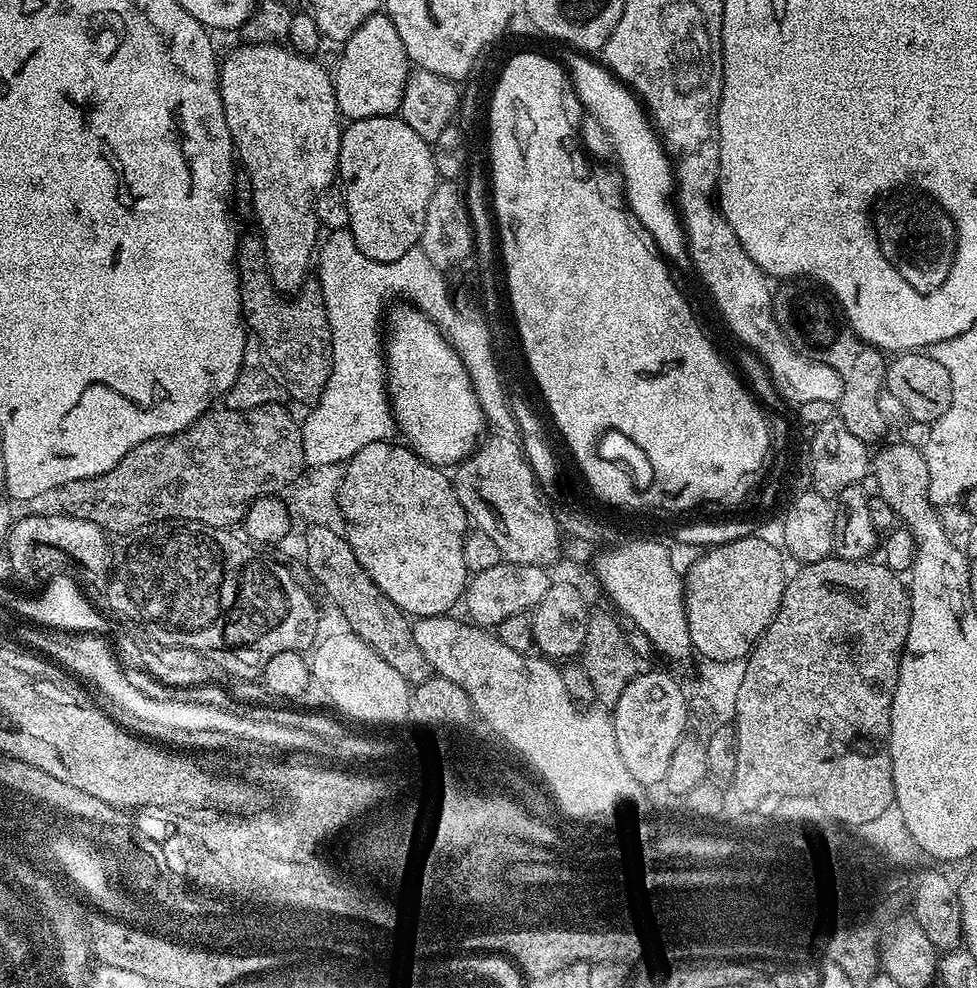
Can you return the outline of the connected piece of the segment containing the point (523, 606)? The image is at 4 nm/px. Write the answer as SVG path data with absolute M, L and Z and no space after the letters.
M502 560L498 566L475 573L462 598L466 602L467 616L477 627L494 628L512 614L535 609L546 596L552 577L543 565L514 564Z

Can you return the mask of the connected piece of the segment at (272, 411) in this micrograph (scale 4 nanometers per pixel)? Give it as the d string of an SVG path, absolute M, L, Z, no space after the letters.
M279 403L263 404L254 410L209 410L199 416L185 432L150 438L134 446L134 450L130 450L130 454L126 454L126 458L122 458L122 462L118 462L118 466L114 466L114 470L105 476L66 482L58 489L61 504L76 513L76 516L91 517L91 521L108 534L136 534L149 526L178 520L193 520L206 526L231 529L243 521L255 500L283 493L283 488L285 491L295 484L305 471L300 433L302 424L284 407L283 403Z

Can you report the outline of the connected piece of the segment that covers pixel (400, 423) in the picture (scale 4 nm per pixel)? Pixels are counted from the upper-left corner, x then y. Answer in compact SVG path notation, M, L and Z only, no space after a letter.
M400 306L389 307L386 312L386 339L382 351L386 357L386 383L392 417L396 419L399 435L404 435L407 447L428 463L437 466L459 465L461 460L471 456L486 432L486 417L480 408L472 379L464 369L462 358L452 349L452 343L444 337L439 326L415 307L396 307Z

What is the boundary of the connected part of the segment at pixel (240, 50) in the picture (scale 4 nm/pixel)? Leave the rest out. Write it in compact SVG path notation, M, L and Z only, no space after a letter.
M240 42L240 45L229 54L228 57L221 59L218 64L218 75L220 77L220 97L222 98L222 110L226 114L226 126L230 130L230 138L235 155L238 157L239 167L248 175L248 184L252 187L252 208L256 211L256 220L260 223L259 235L264 242L264 259L268 266L268 275L272 278L272 285L281 294L295 294L305 287L308 271L313 271L314 257L318 252L318 225L316 223L316 211L314 202L322 190L333 187L334 181L338 176L340 166L340 134L342 131L342 117L340 109L336 106L336 86L334 76L319 64L312 60L311 55L293 50L283 43L275 44L249 44Z

